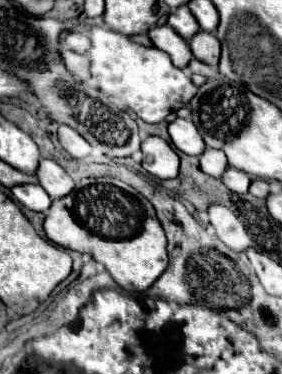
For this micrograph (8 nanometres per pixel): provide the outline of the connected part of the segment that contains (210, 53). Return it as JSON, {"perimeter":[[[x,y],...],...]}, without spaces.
{"perimeter":[[[198,31],[188,45],[192,47],[192,53],[196,59],[200,59],[202,63],[208,63],[210,67],[218,67],[218,59],[220,59],[220,41],[216,39],[214,33],[206,33],[206,31]]]}

